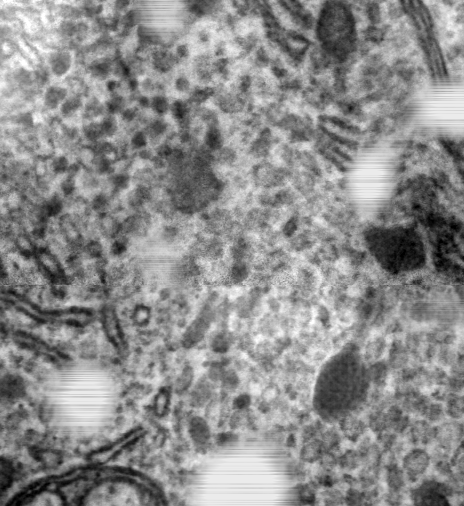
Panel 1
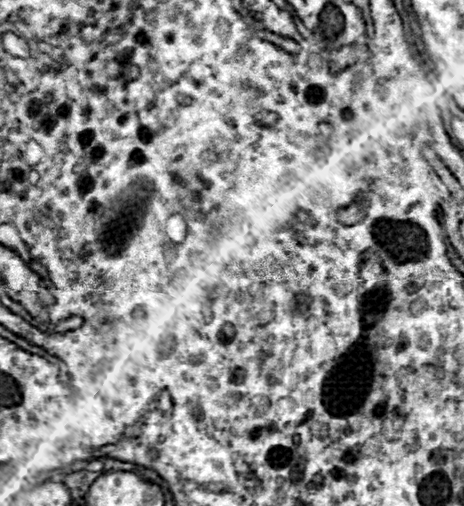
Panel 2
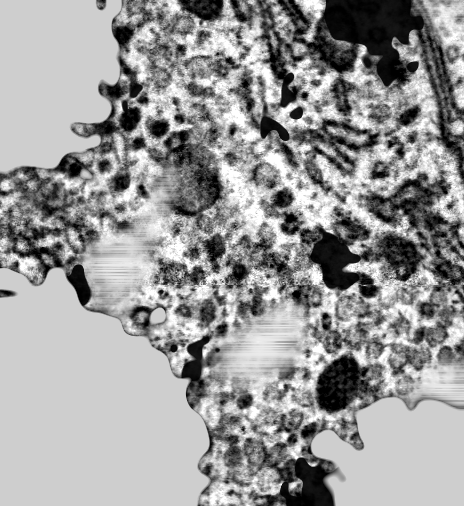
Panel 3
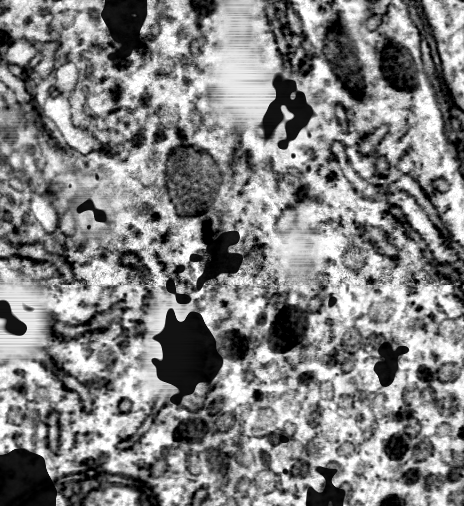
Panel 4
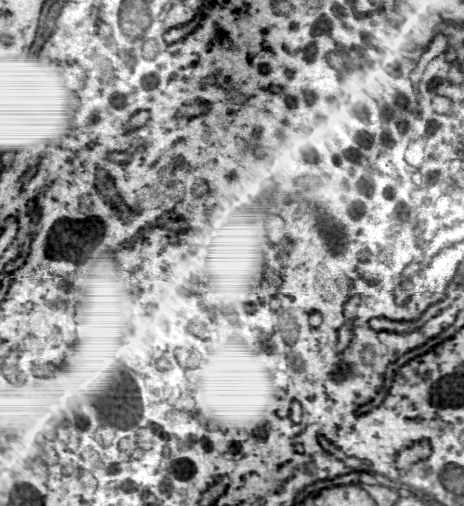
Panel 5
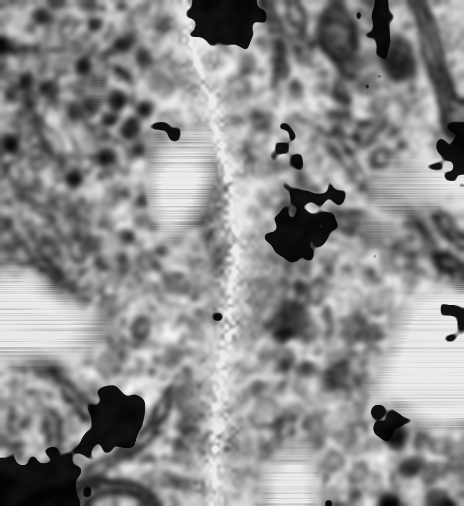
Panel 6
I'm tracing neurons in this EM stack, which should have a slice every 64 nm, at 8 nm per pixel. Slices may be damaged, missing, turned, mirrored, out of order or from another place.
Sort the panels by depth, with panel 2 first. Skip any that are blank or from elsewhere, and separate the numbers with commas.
2, 5, 1, 3, 6, 4

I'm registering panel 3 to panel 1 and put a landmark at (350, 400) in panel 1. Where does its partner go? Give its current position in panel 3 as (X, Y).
(350, 400)

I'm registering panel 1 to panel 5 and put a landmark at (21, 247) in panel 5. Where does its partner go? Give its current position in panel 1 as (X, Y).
(449, 254)

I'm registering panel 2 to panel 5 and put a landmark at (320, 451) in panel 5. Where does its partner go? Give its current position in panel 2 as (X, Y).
(142, 438)

